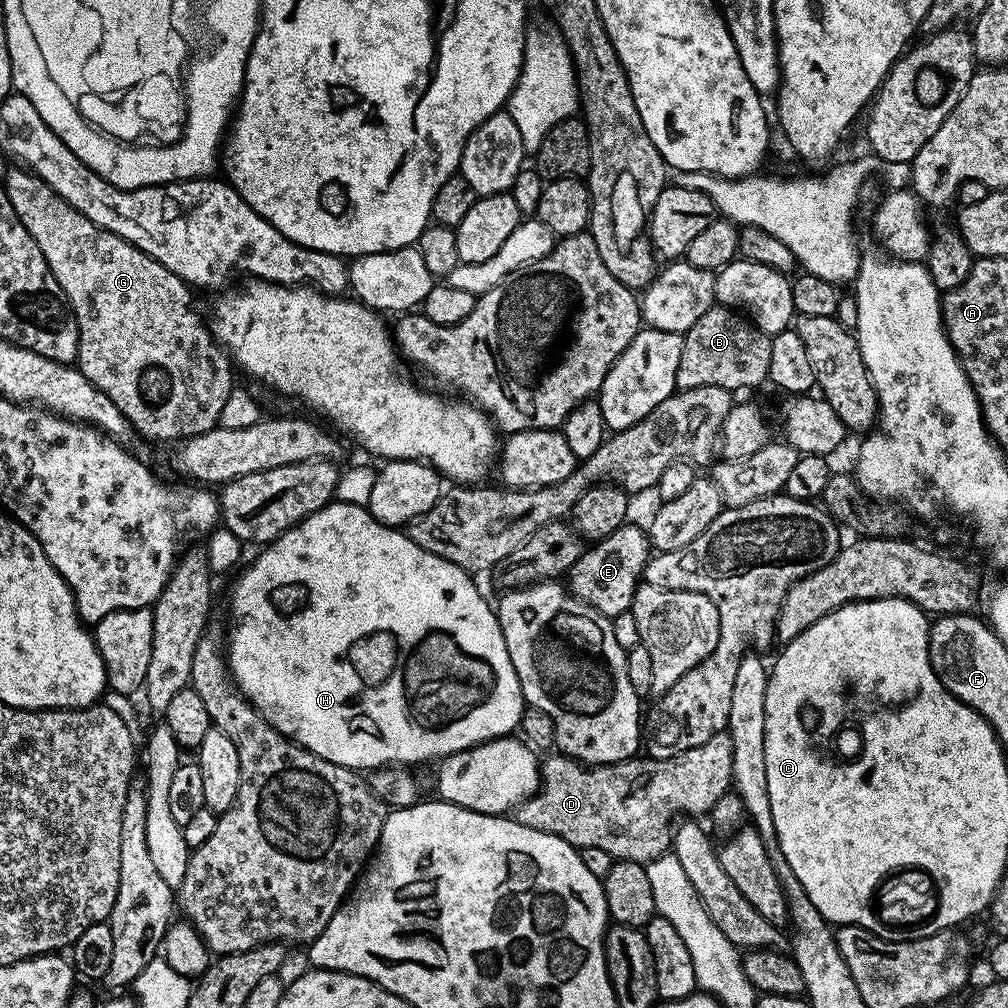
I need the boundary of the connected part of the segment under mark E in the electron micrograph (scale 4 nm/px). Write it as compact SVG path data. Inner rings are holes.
M625 522L621 528L615 528L612 533L604 540L597 540L591 546L585 547L582 558L574 562L574 566L566 574L566 584L572 595L579 597L584 603L595 608L609 618L621 616L622 613L629 611L632 606L632 599L635 590L642 583L644 568L650 559L650 545L648 533L643 527L640 528L633 522Z

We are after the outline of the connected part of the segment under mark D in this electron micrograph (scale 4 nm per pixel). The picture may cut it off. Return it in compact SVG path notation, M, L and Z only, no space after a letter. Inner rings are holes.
M726 730L714 734L714 738L702 746L694 746L662 760L633 758L617 764L585 766L563 754L555 755L543 761L540 788L531 798L517 806L514 810L515 820L522 826L530 826L530 830L554 834L577 850L586 846L606 850L613 861L629 860L645 865L665 855L672 847L672 833L677 817L683 814L688 818L700 818L703 812L704 815L711 813L718 798L729 795L732 788L734 742Z

